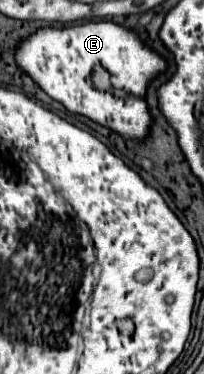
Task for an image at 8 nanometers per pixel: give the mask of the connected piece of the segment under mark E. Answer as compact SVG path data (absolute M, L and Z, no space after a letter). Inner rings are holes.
M98 21L98 23L82 23L82 25L74 25L74 27L62 27L62 29L38 29L34 35L30 35L28 39L24 39L16 51L16 61L18 65L56 101L60 101L68 111L72 113L80 113L86 115L88 119L120 133L126 139L144 139L150 131L152 125L152 117L148 113L146 101L144 101L144 91L148 81L158 73L166 69L166 61L162 57L158 57L156 53L150 51L150 47L146 47L136 33L110 23L110 21ZM102 65L108 73L110 73L110 89L108 91L100 91L94 81L92 81L92 73L94 67Z

